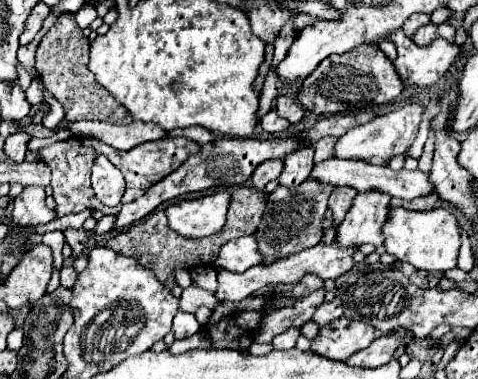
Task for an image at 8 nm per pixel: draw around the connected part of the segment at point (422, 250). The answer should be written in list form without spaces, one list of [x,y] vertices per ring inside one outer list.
[[[390,207],[388,219],[382,227],[386,253],[394,255],[398,261],[406,261],[416,269],[426,271],[448,271],[456,267],[456,257],[460,249],[458,221],[448,209],[430,211],[408,211],[404,207]]]

